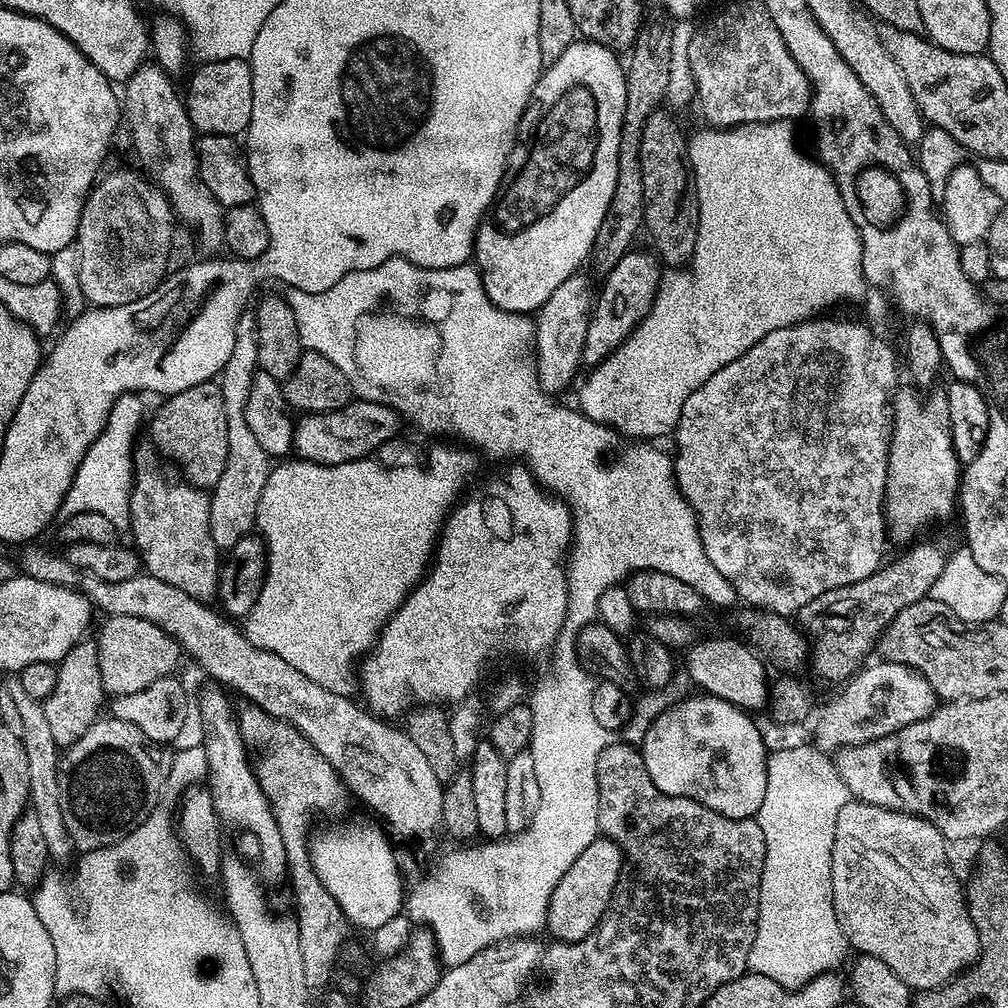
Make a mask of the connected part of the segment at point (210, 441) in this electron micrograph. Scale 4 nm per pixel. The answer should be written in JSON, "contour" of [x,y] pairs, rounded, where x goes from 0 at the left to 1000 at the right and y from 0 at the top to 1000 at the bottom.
{"contour":[[[209,376],[196,383],[188,383],[188,387],[174,389],[162,400],[163,402],[149,413],[151,443],[164,457],[174,461],[178,471],[187,479],[193,484],[208,486],[216,478],[216,474],[220,474],[220,466],[224,466],[226,453],[224,407],[220,407],[220,387],[217,380]]]}

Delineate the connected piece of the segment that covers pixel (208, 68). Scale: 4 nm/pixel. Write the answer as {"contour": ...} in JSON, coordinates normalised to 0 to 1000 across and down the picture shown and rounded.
{"contour":[[[245,59],[207,60],[197,65],[187,83],[187,95],[185,91],[182,96],[191,128],[204,135],[237,136],[245,132],[252,105],[249,63]]]}

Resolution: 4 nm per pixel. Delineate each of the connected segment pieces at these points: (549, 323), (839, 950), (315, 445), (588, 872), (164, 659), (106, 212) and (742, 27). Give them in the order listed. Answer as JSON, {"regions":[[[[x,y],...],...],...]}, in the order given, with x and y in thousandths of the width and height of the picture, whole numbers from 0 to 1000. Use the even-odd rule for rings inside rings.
{"regions":[[[[572,268],[565,276],[562,276],[562,280],[558,280],[558,284],[554,284],[554,288],[550,288],[550,292],[546,292],[546,296],[542,296],[542,300],[531,311],[530,360],[532,377],[540,390],[562,388],[571,368],[577,365],[583,316],[587,314],[589,305],[588,275],[583,274],[578,274],[578,269]]],[[[790,738],[787,742],[761,747],[758,756],[760,786],[754,806],[749,811],[760,835],[760,851],[756,859],[750,930],[744,938],[742,959],[783,982],[794,980],[817,964],[832,961],[839,941],[837,924],[825,899],[825,836],[829,809],[835,800],[841,798],[843,791],[837,773],[829,766],[828,757],[813,742],[802,738]]],[[[350,396],[343,403],[326,409],[307,409],[293,418],[290,443],[293,451],[308,459],[333,460],[368,453],[381,438],[395,433],[398,414],[382,401]]],[[[592,831],[589,835],[585,835],[585,839],[581,839],[581,843],[577,843],[577,847],[573,847],[573,851],[569,851],[569,859],[565,859],[565,863],[562,863],[562,867],[558,867],[558,871],[550,879],[544,895],[542,925],[548,928],[549,934],[571,937],[587,926],[591,917],[598,911],[604,895],[607,894],[607,888],[611,885],[611,878],[617,871],[617,860],[620,855],[618,846],[611,838],[610,833],[602,831]]],[[[109,611],[102,617],[104,619],[99,623],[99,632],[95,631],[93,636],[100,681],[108,691],[145,685],[149,677],[172,670],[176,666],[175,658],[181,652],[180,641],[173,632],[165,629],[165,625],[153,621],[153,617],[128,611]]],[[[135,171],[100,174],[91,184],[91,189],[81,204],[73,239],[79,253],[77,276],[84,299],[97,306],[112,306],[145,296],[145,292],[152,290],[163,279],[167,270],[169,232],[173,225],[171,202],[163,195],[163,189],[155,186],[146,174]]],[[[757,3],[722,4],[710,12],[694,29],[683,37],[683,61],[688,84],[688,95],[694,98],[698,110],[698,123],[711,129],[729,127],[732,123],[759,123],[765,119],[790,121],[793,115],[801,116],[806,101],[806,84],[798,70],[788,62],[772,26],[760,14]]]]}

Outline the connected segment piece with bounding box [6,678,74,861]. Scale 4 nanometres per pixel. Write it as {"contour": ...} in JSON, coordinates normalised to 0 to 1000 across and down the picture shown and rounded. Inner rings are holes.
{"contour":[[[12,673],[6,679],[10,692],[14,692],[14,700],[18,700],[18,708],[22,711],[22,728],[20,735],[26,744],[26,768],[28,769],[28,798],[30,804],[36,809],[38,823],[44,832],[44,842],[53,854],[63,853],[72,848],[71,834],[67,831],[64,816],[62,815],[60,803],[60,785],[58,784],[58,760],[60,759],[61,743],[56,740],[46,711],[43,708],[41,695],[30,692],[26,685],[22,685],[19,674]]]}

